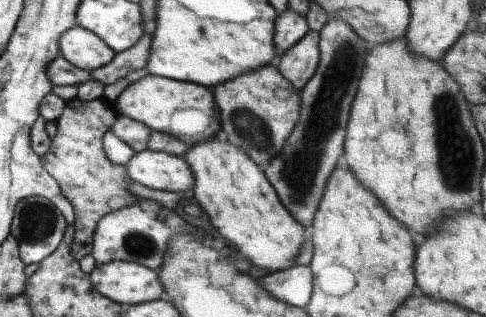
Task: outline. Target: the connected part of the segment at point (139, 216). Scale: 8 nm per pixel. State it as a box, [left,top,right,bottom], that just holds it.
[90,197,197,270]

